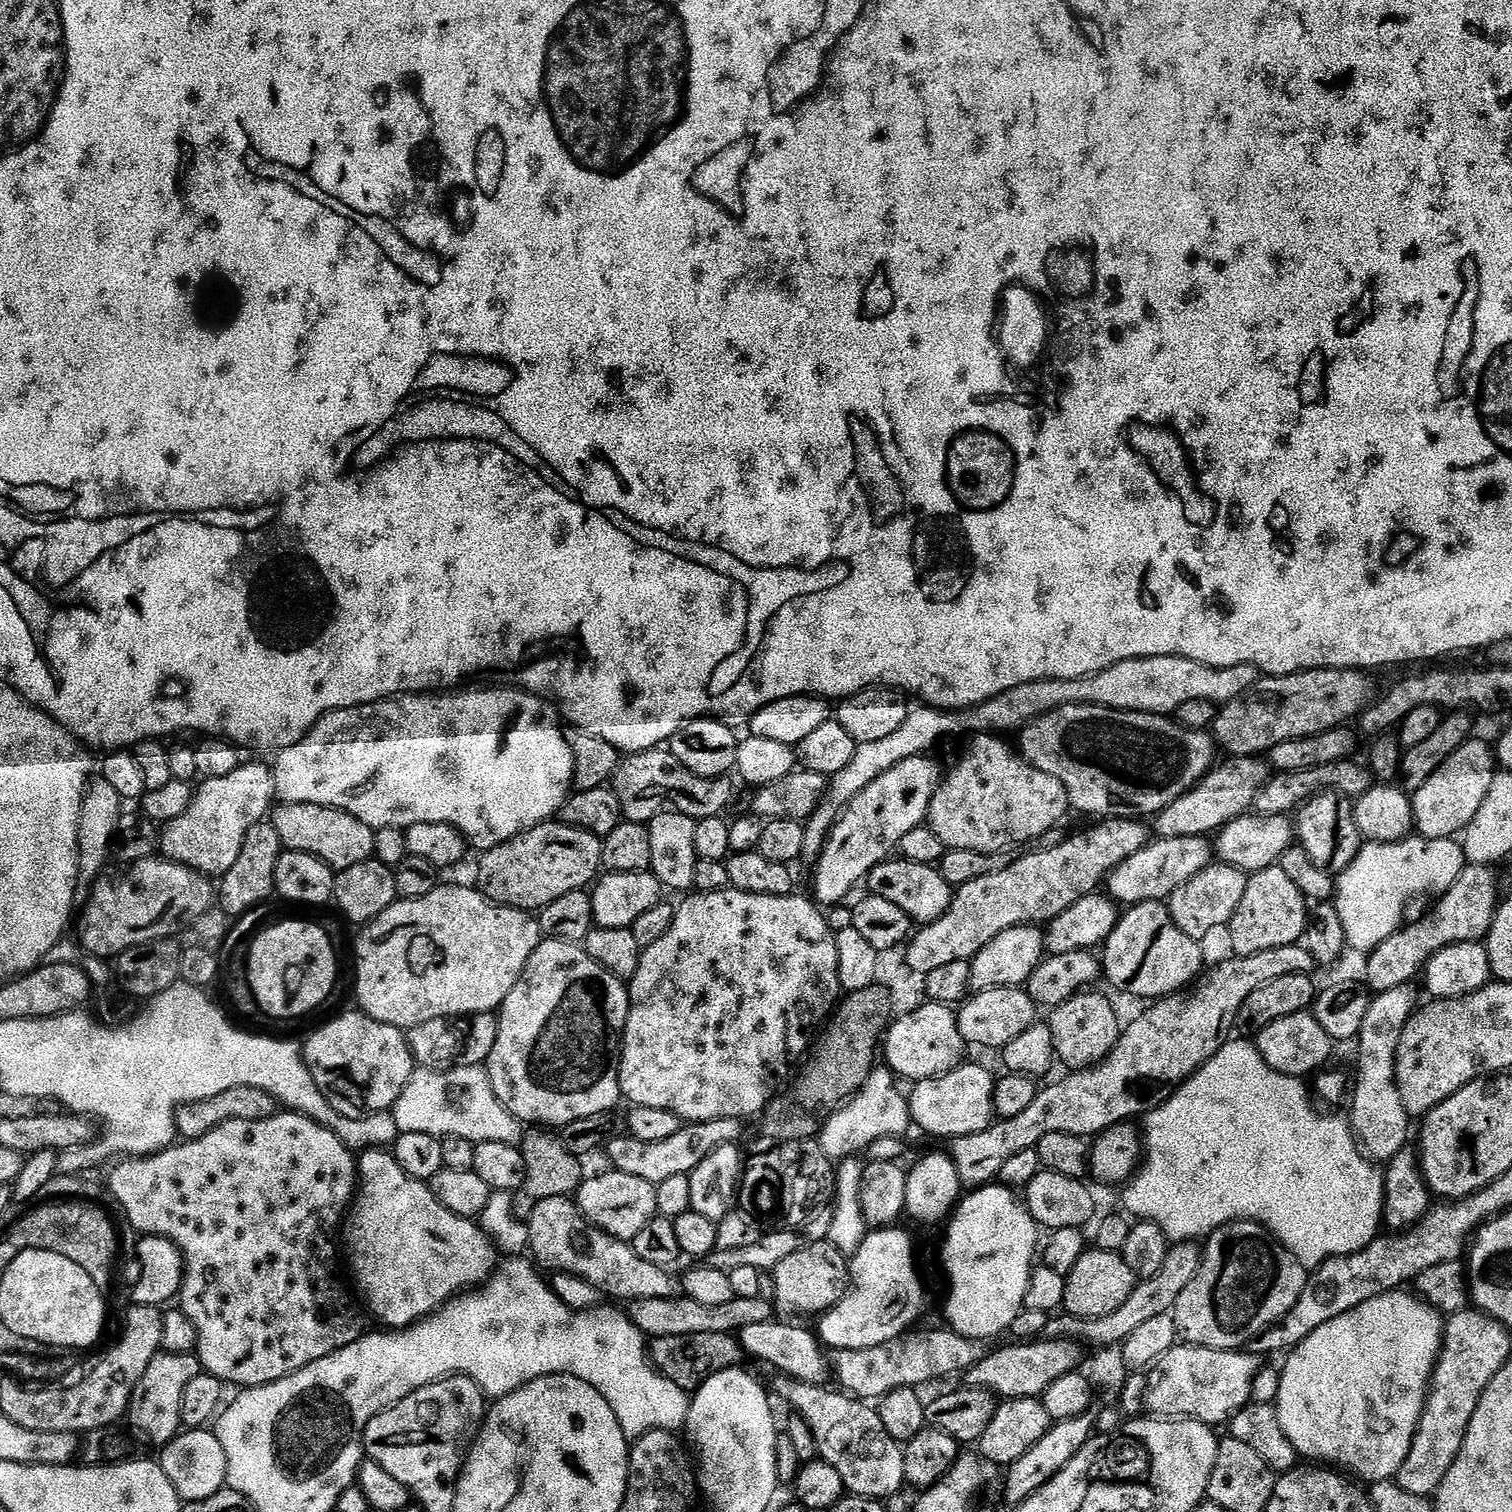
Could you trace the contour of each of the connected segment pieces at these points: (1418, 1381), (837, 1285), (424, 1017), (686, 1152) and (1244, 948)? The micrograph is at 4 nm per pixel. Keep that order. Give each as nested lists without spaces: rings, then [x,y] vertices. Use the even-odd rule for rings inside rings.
[[[1408,1290],[1384,1292],[1380,1297],[1380,1304],[1378,1296],[1374,1297],[1374,1308],[1382,1308],[1382,1326],[1368,1320],[1368,1308],[1359,1304],[1354,1310],[1318,1326],[1303,1344],[1291,1349],[1280,1372],[1280,1389],[1274,1399],[1278,1422],[1282,1422],[1282,1430],[1286,1430],[1286,1438],[1290,1438],[1297,1453],[1308,1459],[1305,1461],[1339,1466],[1357,1481],[1368,1480],[1369,1485],[1392,1480],[1400,1473],[1420,1427],[1432,1373],[1442,1352],[1442,1316],[1437,1309],[1419,1295],[1411,1296]],[[1420,1344],[1432,1344],[1432,1352],[1412,1354],[1412,1348],[1420,1348]]]
[[[827,1239],[808,1242],[797,1247],[796,1251],[788,1256],[782,1257],[771,1269],[772,1272],[772,1292],[776,1295],[776,1308],[781,1312],[781,1317],[794,1318],[790,1316],[816,1316],[827,1314],[845,1299],[844,1295],[850,1292],[850,1272],[848,1276],[849,1257],[844,1256]]]
[[[444,884],[424,897],[397,899],[361,931],[356,940],[359,1011],[407,1030],[434,1018],[472,1018],[499,1009],[541,942],[540,921],[523,908],[493,904],[472,888]]]
[[[702,1120],[699,1122],[685,1123],[678,1130],[678,1134],[673,1134],[671,1138],[666,1138],[666,1142],[654,1142],[647,1144],[641,1140],[635,1140],[633,1136],[627,1134],[617,1135],[608,1141],[606,1153],[612,1159],[611,1167],[618,1172],[634,1174],[646,1182],[659,1186],[667,1179],[676,1175],[687,1176],[718,1146],[723,1144],[736,1144],[739,1136],[744,1132],[745,1121],[738,1120]]]
[[[1279,866],[1264,869],[1261,872],[1253,872],[1248,876],[1248,889],[1238,906],[1238,910],[1232,915],[1226,925],[1226,932],[1232,935],[1232,952],[1237,956],[1253,956],[1262,950],[1274,950],[1280,946],[1290,946],[1303,941],[1305,931],[1310,923],[1310,904],[1304,895],[1290,882],[1290,878]]]

